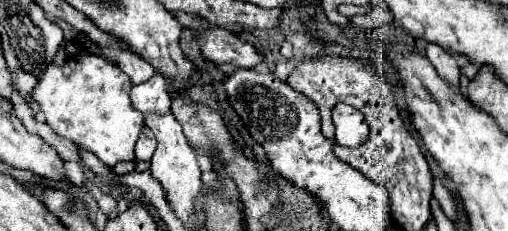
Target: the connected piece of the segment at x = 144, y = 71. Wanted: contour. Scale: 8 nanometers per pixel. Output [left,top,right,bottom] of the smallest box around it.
[102,48,154,84]

